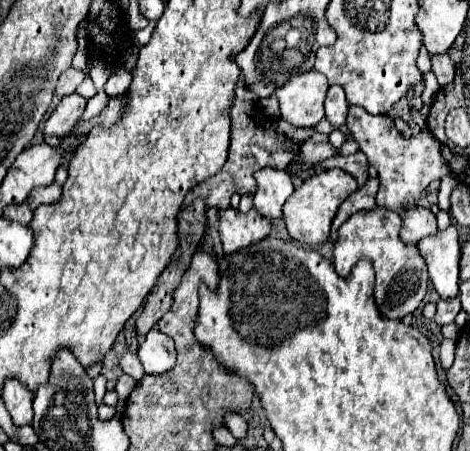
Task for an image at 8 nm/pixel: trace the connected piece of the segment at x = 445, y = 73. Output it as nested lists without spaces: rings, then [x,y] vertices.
[[[434,54],[432,56],[432,72],[438,78],[440,86],[446,86],[454,80],[454,62],[448,54]]]

